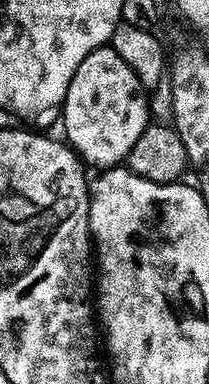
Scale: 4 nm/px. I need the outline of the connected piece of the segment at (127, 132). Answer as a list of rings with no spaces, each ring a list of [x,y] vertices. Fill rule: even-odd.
[[[111,46],[97,48],[83,62],[79,62],[79,70],[75,70],[75,78],[71,78],[71,86],[67,86],[67,94],[63,105],[63,123],[65,140],[70,148],[81,157],[86,165],[94,164],[97,170],[104,170],[125,162],[129,151],[139,141],[146,127],[151,124],[151,100],[147,90],[135,78],[135,70],[115,54]]]

